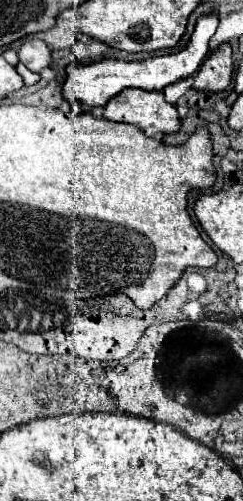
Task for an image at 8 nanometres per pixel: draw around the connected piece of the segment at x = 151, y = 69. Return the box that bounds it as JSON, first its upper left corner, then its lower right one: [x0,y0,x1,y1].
[63,16,219,108]

